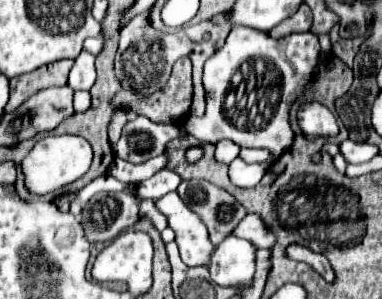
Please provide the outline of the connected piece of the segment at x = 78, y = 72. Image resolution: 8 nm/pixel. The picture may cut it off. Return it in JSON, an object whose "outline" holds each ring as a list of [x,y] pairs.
{"outline":[[[82,51],[76,59],[74,59],[74,67],[70,71],[70,81],[68,85],[72,89],[84,89],[88,91],[96,81],[96,69],[94,69],[94,55]]]}

